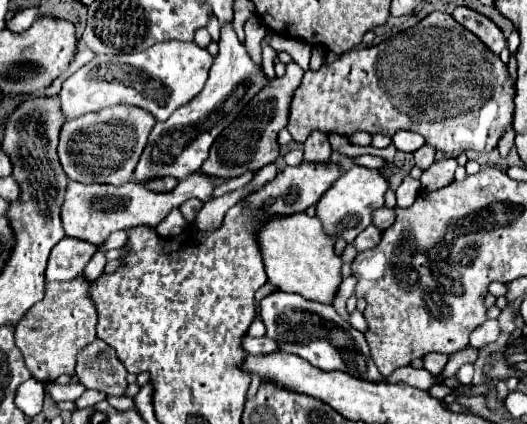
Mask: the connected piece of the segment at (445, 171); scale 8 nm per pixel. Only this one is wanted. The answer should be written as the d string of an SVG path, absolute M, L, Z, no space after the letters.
M442 158L436 160L420 178L422 190L436 190L442 186L448 186L454 180L454 170L456 170L456 160L454 158Z

